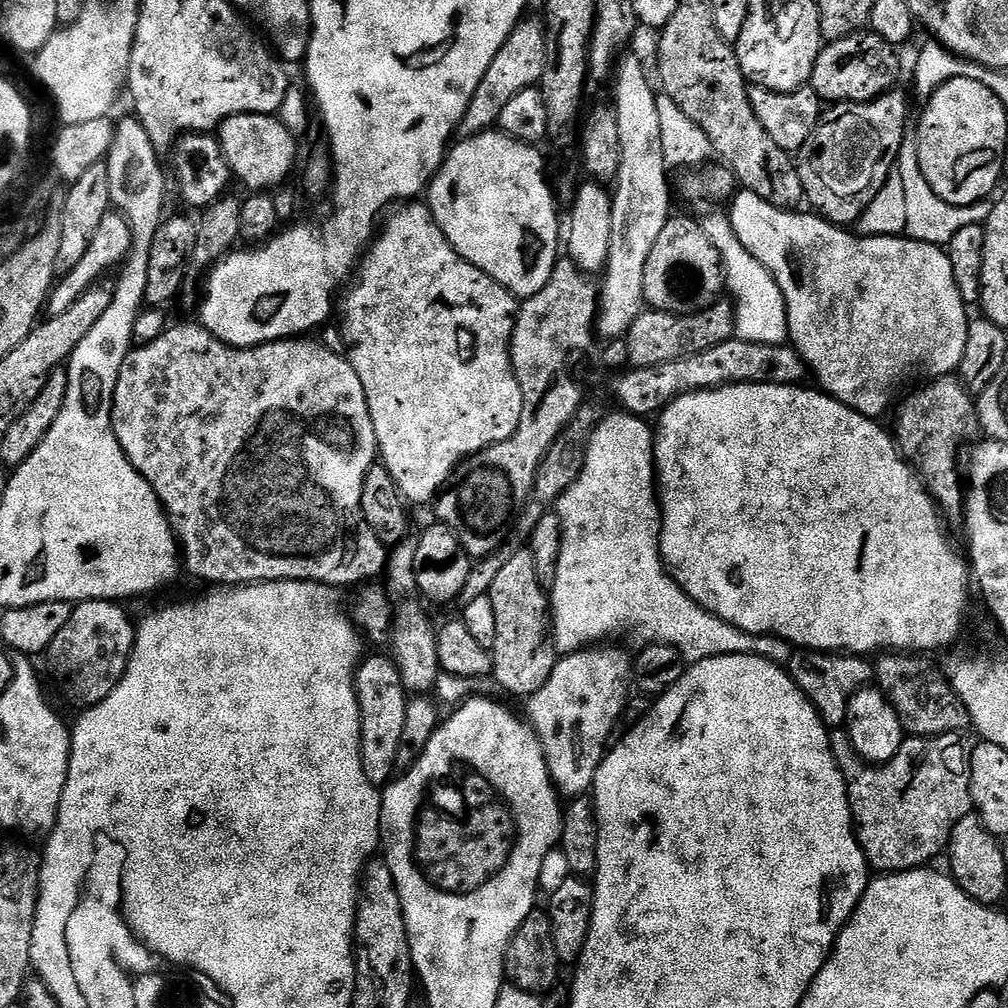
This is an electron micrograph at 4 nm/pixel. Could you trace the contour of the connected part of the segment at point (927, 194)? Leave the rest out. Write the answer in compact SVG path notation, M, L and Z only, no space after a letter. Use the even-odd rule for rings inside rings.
M909 126L903 134L902 150L899 151L896 170L902 178L905 193L906 226L905 235L914 241L926 242L930 245L945 247L958 230L963 227L985 225L993 213L993 199L980 200L970 206L956 207L948 204L938 194L922 174L921 159L918 158L918 142L920 141L919 127Z

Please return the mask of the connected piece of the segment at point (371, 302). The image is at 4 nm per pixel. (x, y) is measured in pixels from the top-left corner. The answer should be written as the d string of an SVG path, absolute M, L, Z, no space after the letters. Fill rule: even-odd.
M408 202L396 211L387 217L389 220L388 225L386 225L387 220L383 225L384 233L382 233L382 228L379 235L373 239L354 273L354 279L347 285L346 291L343 293L343 296L345 295L344 305L341 308L339 305L338 308L338 327L344 336L348 360L354 366L358 378L362 378L362 390L366 390L366 402L370 406L370 418L374 422L379 459L384 467L390 470L394 482L400 487L401 497L405 501L413 500L416 504L431 505L469 456L476 456L482 450L486 450L498 442L506 442L506 438L510 438L518 430L524 409L524 399L522 390L518 386L518 378L512 372L512 353L510 351L512 331L516 325L518 300L502 285L494 282L494 278L490 278L485 272L478 270L456 253L454 246L450 246L446 234L442 234L432 209L428 207L427 203Z

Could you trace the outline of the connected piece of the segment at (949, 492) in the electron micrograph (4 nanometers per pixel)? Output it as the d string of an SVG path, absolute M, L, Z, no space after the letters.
M955 375L941 376L925 384L928 384L925 388L906 397L900 409L895 409L894 439L905 460L918 469L924 487L936 501L947 523L959 525L964 519L966 488L962 483L961 469L960 472L956 469L956 448L962 447L967 440L977 439L976 400Z

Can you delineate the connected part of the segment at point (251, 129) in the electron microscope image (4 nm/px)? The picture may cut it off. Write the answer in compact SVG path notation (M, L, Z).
M238 114L230 118L218 129L220 149L224 152L228 165L232 168L233 177L248 187L249 193L268 192L279 189L289 183L288 175L296 168L297 133L287 128L276 114Z

